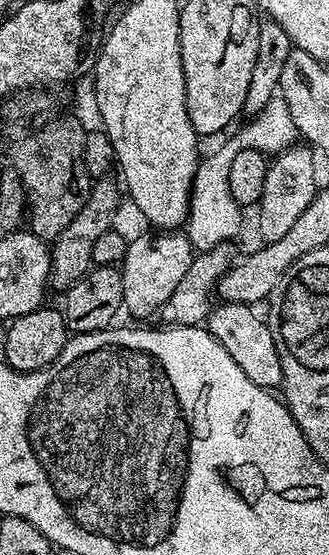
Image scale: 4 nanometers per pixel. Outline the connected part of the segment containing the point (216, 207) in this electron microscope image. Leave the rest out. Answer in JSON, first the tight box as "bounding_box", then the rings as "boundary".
{"bounding_box":[185,95,299,251],"boundary":[[[277,95],[265,105],[261,113],[252,116],[247,123],[243,130],[221,144],[213,153],[202,156],[198,169],[195,170],[185,234],[196,250],[207,251],[209,248],[230,242],[241,229],[243,211],[239,204],[233,201],[228,183],[230,166],[236,154],[243,149],[251,148],[266,155],[276,155],[294,146],[299,137],[288,106]]]}

